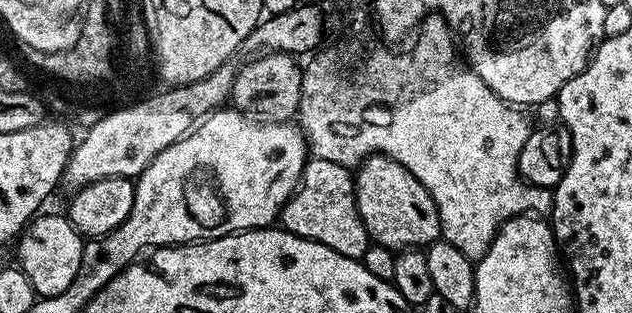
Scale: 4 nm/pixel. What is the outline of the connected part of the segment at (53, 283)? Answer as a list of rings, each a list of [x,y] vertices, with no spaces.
[[[54,213],[42,216],[35,216],[17,238],[16,265],[24,271],[24,275],[28,275],[28,283],[32,283],[38,297],[51,297],[60,295],[60,291],[68,291],[72,279],[76,279],[76,271],[80,271],[84,238],[70,222],[69,216],[57,217]]]

